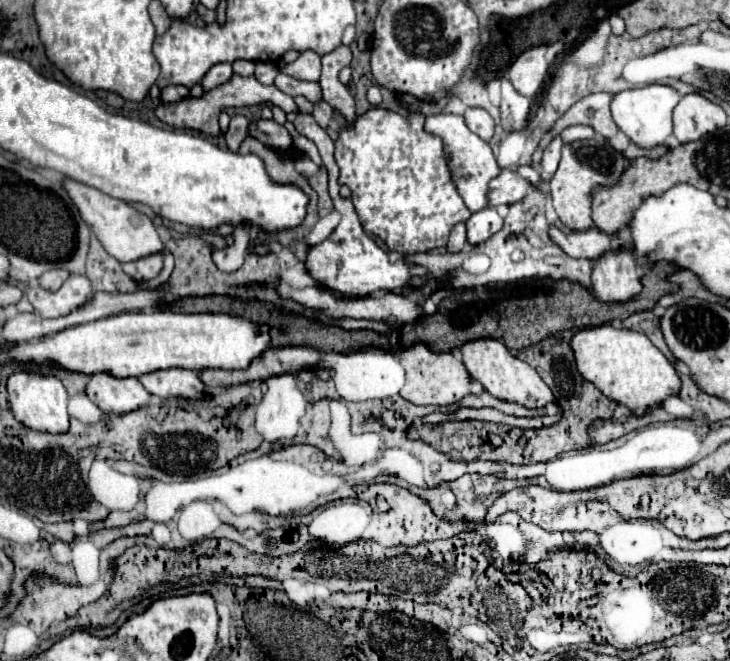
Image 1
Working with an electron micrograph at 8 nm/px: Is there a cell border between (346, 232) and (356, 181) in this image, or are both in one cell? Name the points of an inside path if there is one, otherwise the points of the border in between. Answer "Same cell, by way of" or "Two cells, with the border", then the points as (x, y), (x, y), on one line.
Two cells, with the border (350, 198), (354, 203), (354, 208), (362, 228), (374, 237)

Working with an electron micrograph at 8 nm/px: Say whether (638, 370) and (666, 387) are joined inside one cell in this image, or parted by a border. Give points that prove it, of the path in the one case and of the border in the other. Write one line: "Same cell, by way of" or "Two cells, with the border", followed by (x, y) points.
Same cell, by way of (653, 379)

